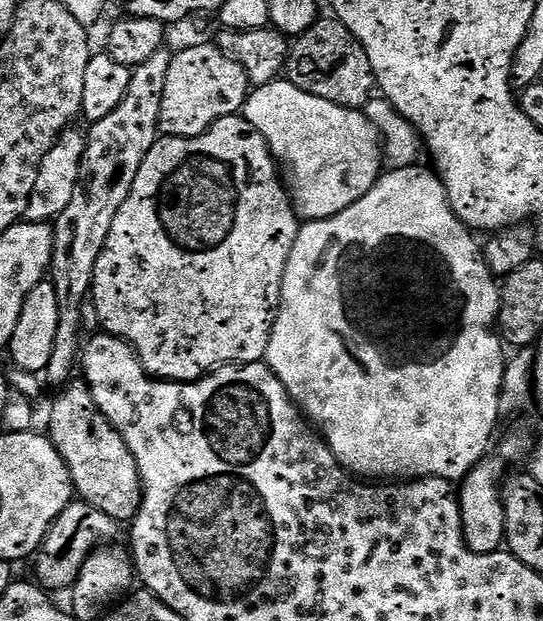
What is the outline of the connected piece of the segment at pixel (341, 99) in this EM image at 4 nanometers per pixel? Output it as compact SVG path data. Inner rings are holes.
M337 17L329 18L319 18L317 23L293 40L290 56L286 58L285 78L292 85L304 89L304 93L332 101L332 105L365 108L376 91L372 61L368 61L364 45L360 45L348 28Z

